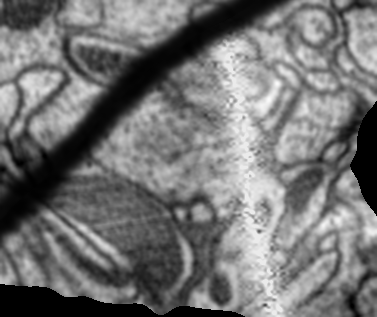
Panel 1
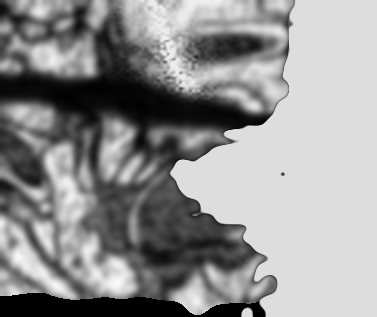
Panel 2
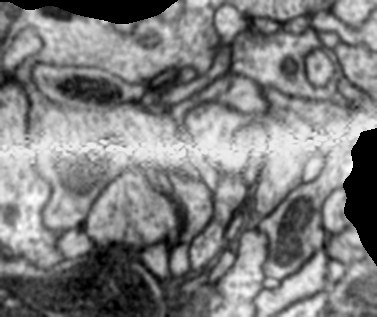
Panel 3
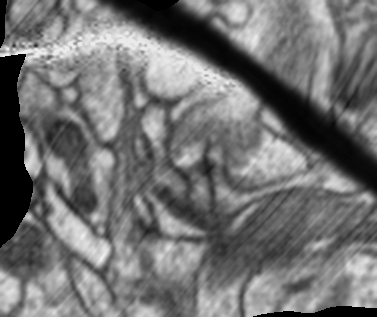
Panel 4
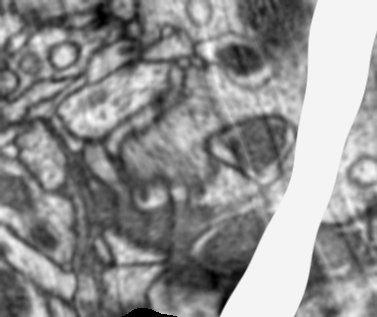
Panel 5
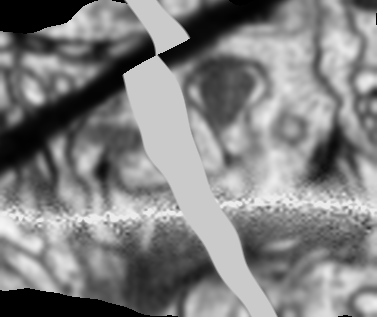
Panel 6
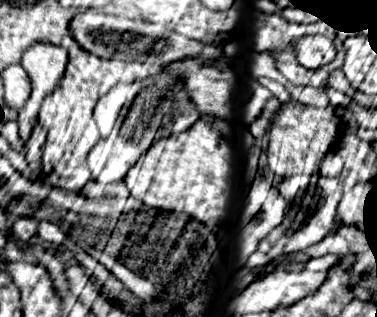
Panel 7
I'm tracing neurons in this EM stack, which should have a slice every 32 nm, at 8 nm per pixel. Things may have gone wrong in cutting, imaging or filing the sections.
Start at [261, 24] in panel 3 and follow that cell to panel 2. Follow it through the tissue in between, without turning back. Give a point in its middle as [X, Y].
[64, 25]

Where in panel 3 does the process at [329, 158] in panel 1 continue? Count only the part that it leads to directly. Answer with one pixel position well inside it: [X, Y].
[311, 169]

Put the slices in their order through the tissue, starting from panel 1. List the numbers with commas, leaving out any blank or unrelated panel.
1, 7, 2, 3, 6, 4, 5

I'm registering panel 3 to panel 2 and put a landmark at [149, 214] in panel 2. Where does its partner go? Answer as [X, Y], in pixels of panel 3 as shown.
[152, 310]

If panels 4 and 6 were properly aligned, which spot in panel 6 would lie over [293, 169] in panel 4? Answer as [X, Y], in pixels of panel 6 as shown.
[213, 162]

